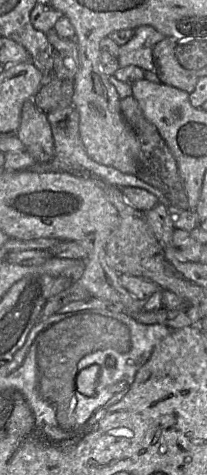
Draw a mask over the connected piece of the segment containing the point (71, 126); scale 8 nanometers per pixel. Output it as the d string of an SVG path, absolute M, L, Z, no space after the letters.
M74 109L74 111L68 116L65 121L65 128L59 127L59 122L52 125L51 129L55 147L55 154L52 160L46 163L35 163L30 169L25 170L34 172L67 172L81 177L82 175L92 175L93 177L99 178L106 184L110 184L121 189L124 187L142 188L147 192L155 195L159 202L164 204L168 208L171 203L159 189L147 184L135 175L125 174L113 167L99 164L88 156L80 137L79 113L76 109Z

